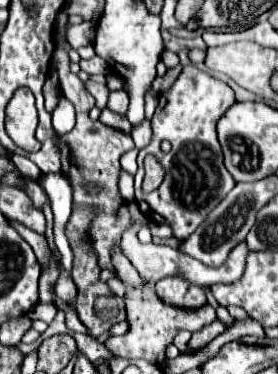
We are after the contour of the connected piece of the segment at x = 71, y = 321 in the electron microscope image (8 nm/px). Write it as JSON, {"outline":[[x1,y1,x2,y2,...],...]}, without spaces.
{"outline":[[55,298,55,306,63,308,66,312,66,325,70,331,88,334,87,329,79,320,76,311,70,309,67,302]]}

